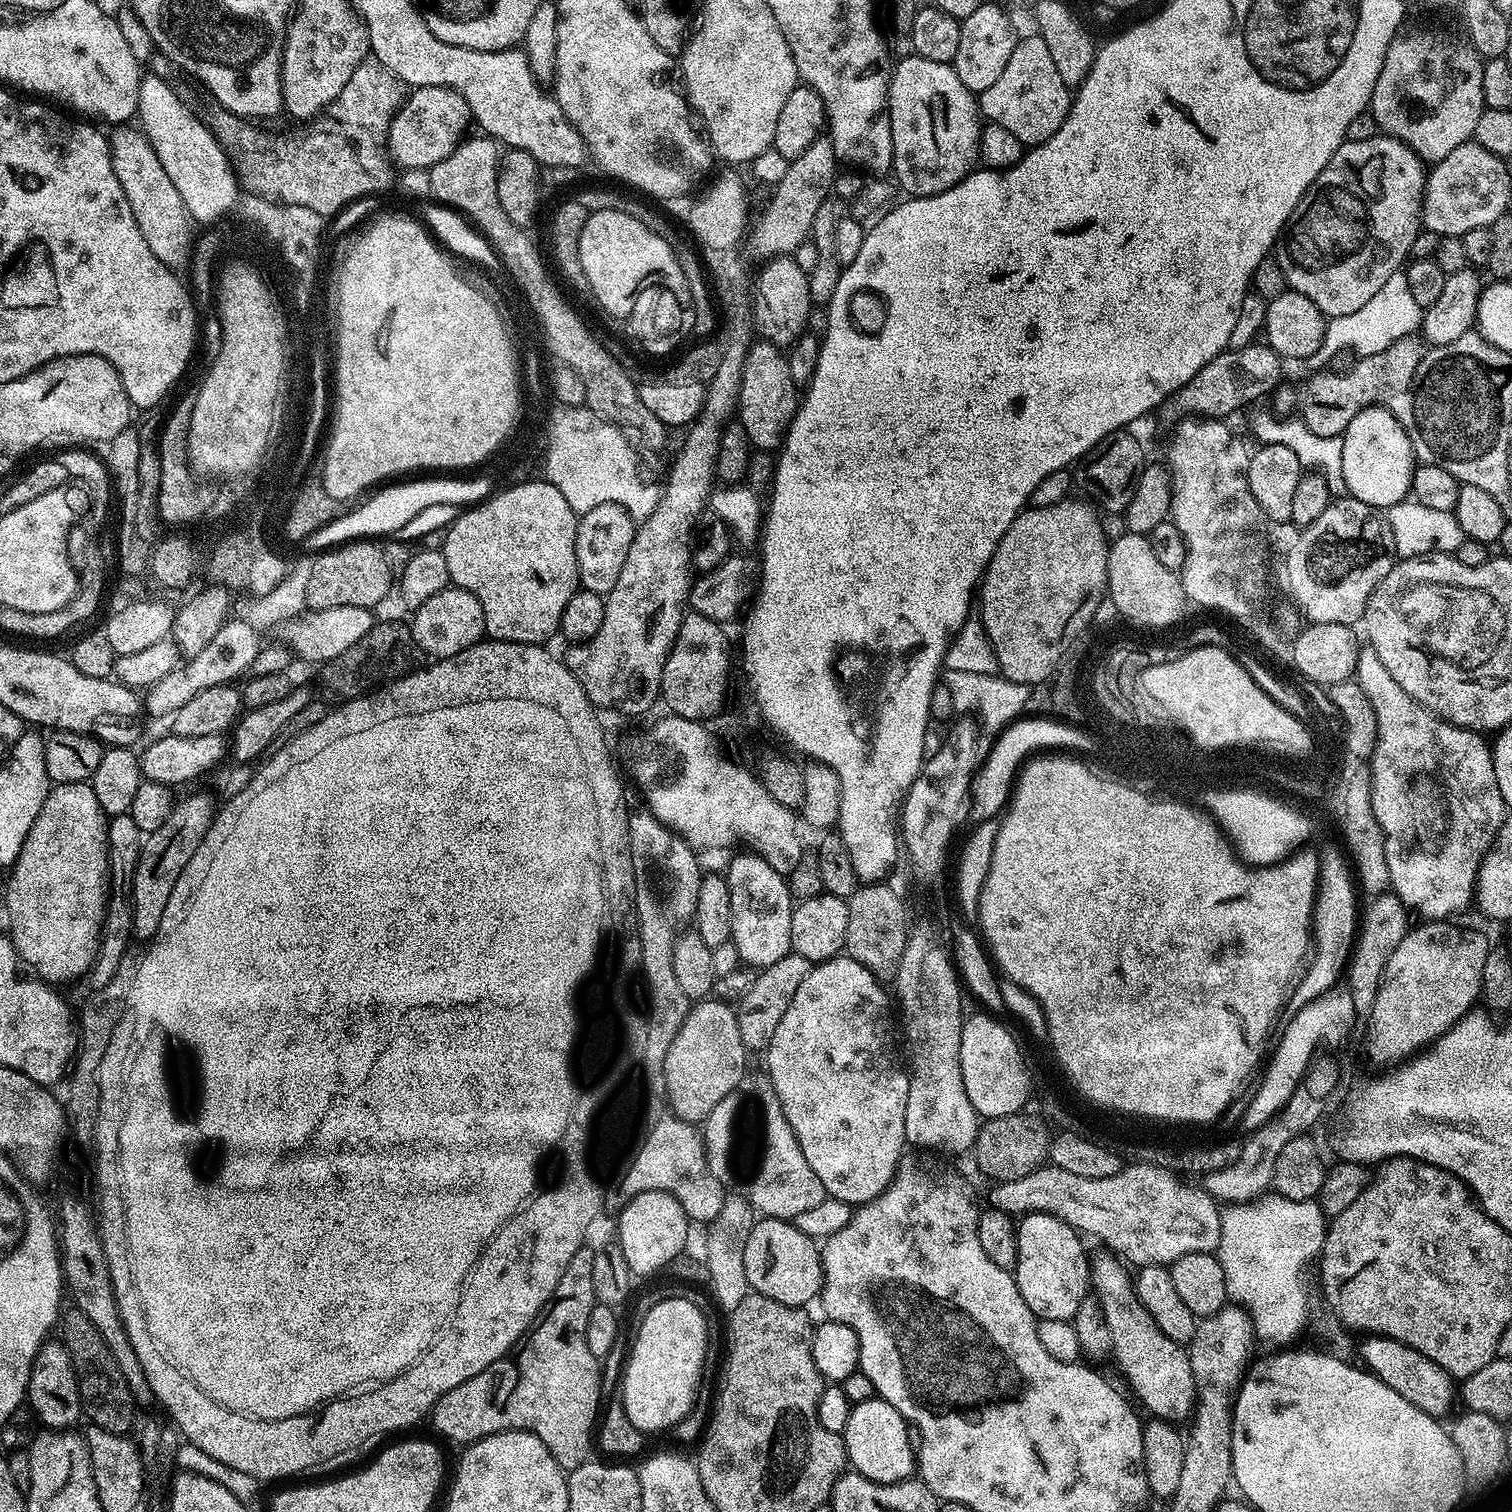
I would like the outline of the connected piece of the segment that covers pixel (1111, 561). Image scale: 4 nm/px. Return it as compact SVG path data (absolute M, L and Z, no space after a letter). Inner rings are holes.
M1125 532L1122 538L1111 541L1108 546L1107 595L1114 600L1118 612L1126 612L1145 623L1164 624L1175 620L1181 608L1182 587L1175 577L1178 573L1162 566L1154 555L1147 536Z

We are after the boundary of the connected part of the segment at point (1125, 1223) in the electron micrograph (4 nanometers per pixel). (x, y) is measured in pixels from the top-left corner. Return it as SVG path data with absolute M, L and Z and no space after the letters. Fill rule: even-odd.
M1137 1162L1131 1164L1129 1168L1128 1165L1121 1167L1120 1171L1110 1178L1082 1178L1082 1174L1070 1174L1070 1170L1045 1166L1026 1174L1026 1178L993 1183L992 1189L988 1192L987 1203L1009 1214L1029 1212L1050 1214L1066 1222L1085 1237L1093 1236L1094 1239L1101 1240L1108 1247L1105 1249L1109 1253L1123 1258L1129 1265L1171 1266L1175 1260L1182 1258L1182 1254L1215 1253L1219 1246L1219 1236L1222 1234L1221 1205L1211 1198L1206 1198L1199 1187L1196 1189L1179 1184L1176 1181L1179 1179L1172 1172L1158 1165Z

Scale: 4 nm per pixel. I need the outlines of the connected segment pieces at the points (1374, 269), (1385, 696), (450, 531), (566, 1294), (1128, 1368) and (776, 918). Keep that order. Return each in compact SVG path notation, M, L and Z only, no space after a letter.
M1383 134L1366 142L1345 139L1344 144L1334 150L1334 158L1326 162L1322 174L1314 178L1276 241L1274 257L1287 287L1306 294L1328 318L1362 310L1362 306L1382 290L1390 274L1401 271L1409 259L1415 236L1422 229L1420 207L1424 204L1425 179L1425 161L1415 156L1401 140Z
M1371 646L1361 647L1354 679L1362 686L1366 698L1370 698L1370 706L1374 706L1376 715L1376 745L1370 757L1370 803L1384 835L1391 891L1406 909L1416 911L1425 921L1447 921L1455 912L1473 903L1480 864L1506 815L1489 741L1479 732L1443 720L1410 698L1410 694L1390 678L1390 670L1382 666L1382 658L1378 658Z
M542 480L502 487L500 493L484 500L459 516L444 533L442 551L449 581L478 598L484 615L484 630L491 639L543 645L560 630L562 610L580 588L576 557L578 513L562 498L562 490Z
M585 1246L570 1258L566 1270L562 1270L562 1278L558 1278L558 1286L554 1286L554 1294L542 1306L528 1331L521 1336L510 1351L498 1362L486 1366L482 1374L474 1374L462 1386L454 1386L432 1408L430 1421L448 1440L453 1440L459 1446L475 1444L487 1436L499 1432L529 1432L538 1437L550 1450L550 1454L563 1468L565 1473L589 1463L588 1456L594 1452L594 1429L602 1412L602 1396L600 1400L600 1366L586 1342L586 1328L590 1312L598 1303L594 1294L594 1258L597 1249Z
M1103 1255L1091 1261L1090 1284L1106 1314L1106 1326L1110 1326L1111 1359L1116 1359L1125 1380L1137 1396L1135 1399L1140 1399L1155 1419L1179 1425L1179 1420L1188 1420L1195 1413L1197 1405L1194 1370L1190 1370L1188 1349L1158 1330L1158 1322L1150 1318L1136 1297L1130 1272L1128 1276L1129 1269L1115 1255Z
M755 854L748 856L736 856L728 864L726 879L730 898L730 914L732 915L732 938L731 942L738 950L741 961L746 965L753 964L756 970L769 968L778 958L788 955L790 945L790 918L794 907L794 897L788 890L785 877L780 876L766 861Z

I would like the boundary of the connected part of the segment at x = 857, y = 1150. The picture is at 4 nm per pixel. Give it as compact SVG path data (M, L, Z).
M847 954L833 956L831 960L821 960L806 974L802 986L798 986L790 1006L786 1006L786 1014L782 1014L782 1022L778 1022L778 1028L770 1038L766 1049L768 1055L768 1076L770 1087L780 1099L780 1109L784 1112L786 1122L790 1130L796 1135L798 1146L802 1154L806 1154L806 1162L810 1162L810 1170L818 1174L818 1182L822 1182L825 1193L828 1196L838 1198L842 1202L859 1206L869 1204L875 1196L888 1189L888 1183L894 1178L896 1168L900 1164L900 1158L906 1151L904 1139L904 1127L906 1126L906 1098L908 1097L909 1073L900 1065L896 1057L896 1040L892 1037L892 1008L888 1005L888 996L884 993L885 985L853 960Z

